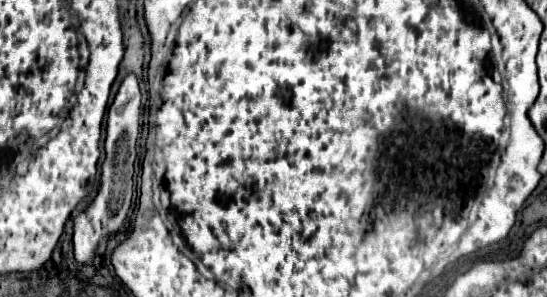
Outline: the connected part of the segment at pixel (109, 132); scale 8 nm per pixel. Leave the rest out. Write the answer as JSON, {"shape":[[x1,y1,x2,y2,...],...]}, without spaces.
{"shape":[[130,74,112,106,108,108,108,120,106,120,106,140,104,140,104,162,102,162,102,174,100,174,100,186,98,192,94,196,94,200,90,202,90,206,86,210,82,210,76,218,74,218,74,256,80,264,92,262,94,252,98,242,104,236,116,234,124,220,126,214,130,210,132,204,132,194,134,194,134,160,136,160,136,138,138,138,138,118,140,118,140,108,142,108,142,96,140,96,140,88,138,88,138,78,134,74]]}

